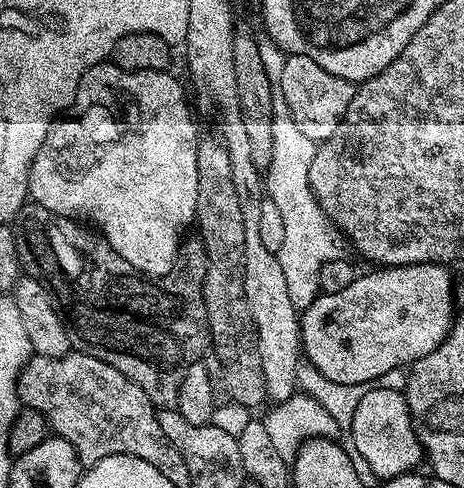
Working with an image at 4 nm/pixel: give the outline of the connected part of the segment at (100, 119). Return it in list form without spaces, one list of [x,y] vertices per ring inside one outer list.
[[[102,59],[91,65],[80,79],[78,89],[74,93],[72,108],[69,110],[70,117],[59,116],[47,130],[37,146],[39,149],[35,151],[34,158],[29,158],[26,174],[34,189],[34,197],[38,197],[38,201],[42,201],[42,205],[50,205],[50,209],[63,213],[87,212],[86,217],[90,217],[90,213],[94,213],[94,218],[102,221],[102,229],[107,229],[110,237],[116,239],[118,253],[122,253],[122,257],[134,261],[134,265],[138,265],[138,269],[143,269],[145,273],[151,275],[157,273],[159,277],[170,270],[174,265],[174,260],[178,258],[178,246],[184,240],[182,232],[188,227],[191,228],[197,207],[200,134],[198,134],[197,127],[194,126],[194,117],[190,114],[191,102],[188,100],[187,90],[186,93],[182,90],[181,83],[172,74],[173,72],[165,69],[122,69],[110,59]]]

